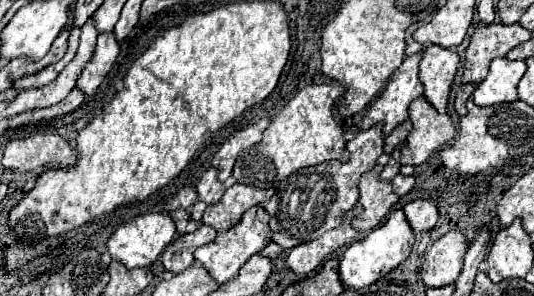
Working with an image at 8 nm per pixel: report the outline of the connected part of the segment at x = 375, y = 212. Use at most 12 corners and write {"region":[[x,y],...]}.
{"region":[[382,165],[360,179],[356,231],[372,231],[400,201],[380,179]]}

